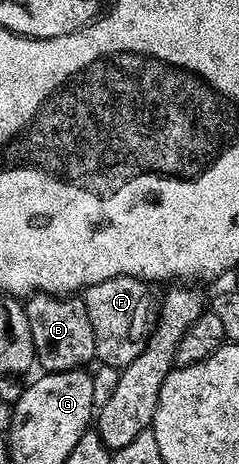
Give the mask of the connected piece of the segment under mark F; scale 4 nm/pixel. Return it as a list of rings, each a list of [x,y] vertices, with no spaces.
[[[115,276],[84,289],[82,299],[90,314],[90,326],[94,326],[96,360],[100,364],[122,369],[142,354],[156,325],[158,296],[152,293],[152,286],[149,281],[133,276]]]

